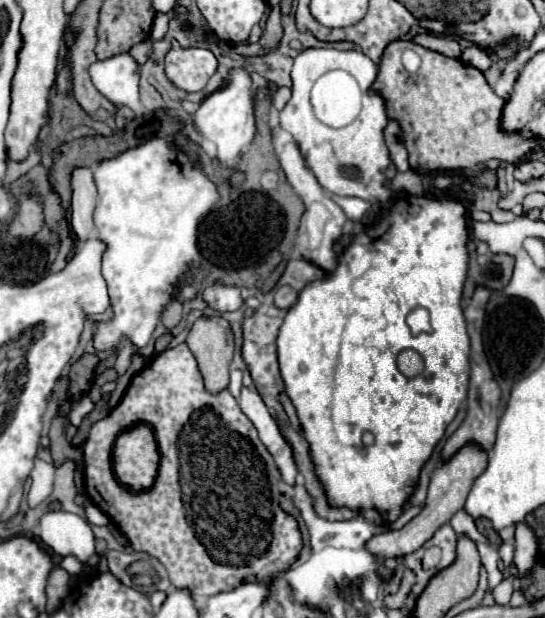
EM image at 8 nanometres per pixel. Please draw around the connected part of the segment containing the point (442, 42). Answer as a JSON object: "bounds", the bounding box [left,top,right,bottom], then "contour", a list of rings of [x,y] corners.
{"bounds":[413,33,461,57],"contour":[[[423,33],[423,35],[417,35],[413,41],[431,49],[431,51],[447,55],[447,57],[459,57],[461,55],[459,43],[455,39],[449,39],[449,37],[437,37],[437,35],[431,35],[431,33]]]}

